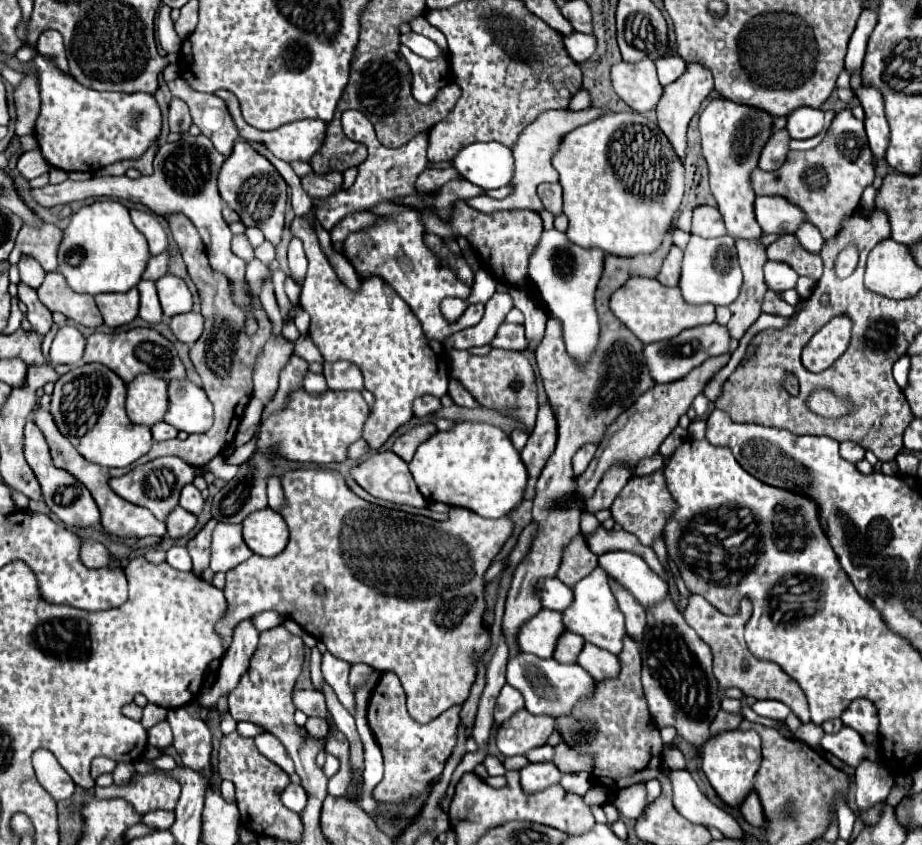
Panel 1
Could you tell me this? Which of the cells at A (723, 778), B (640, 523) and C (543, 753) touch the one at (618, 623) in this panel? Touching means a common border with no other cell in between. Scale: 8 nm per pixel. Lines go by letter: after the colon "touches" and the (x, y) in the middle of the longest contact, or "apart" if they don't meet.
A: apart
B: apart
C: apart

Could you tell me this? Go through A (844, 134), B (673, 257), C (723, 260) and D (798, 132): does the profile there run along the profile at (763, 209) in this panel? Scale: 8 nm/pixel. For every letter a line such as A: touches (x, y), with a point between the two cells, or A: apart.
A: touches (786, 200)
B: apart
C: apart
D: apart

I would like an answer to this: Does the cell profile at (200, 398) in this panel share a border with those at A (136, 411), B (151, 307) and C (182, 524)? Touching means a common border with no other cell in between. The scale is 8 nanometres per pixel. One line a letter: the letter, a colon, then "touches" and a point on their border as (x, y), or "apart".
A: touches (168, 401)
B: apart
C: apart

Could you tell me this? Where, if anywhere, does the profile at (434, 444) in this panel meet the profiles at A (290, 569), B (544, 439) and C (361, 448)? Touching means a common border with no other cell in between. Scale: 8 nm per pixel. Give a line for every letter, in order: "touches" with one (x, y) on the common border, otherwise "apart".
A: touches (468, 509)
B: touches (527, 473)
C: apart

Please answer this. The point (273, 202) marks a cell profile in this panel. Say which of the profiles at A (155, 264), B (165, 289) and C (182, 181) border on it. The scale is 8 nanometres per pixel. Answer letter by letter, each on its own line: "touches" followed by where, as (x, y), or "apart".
A: apart
B: apart
C: touches (217, 183)

